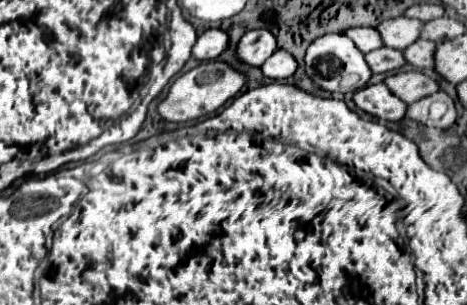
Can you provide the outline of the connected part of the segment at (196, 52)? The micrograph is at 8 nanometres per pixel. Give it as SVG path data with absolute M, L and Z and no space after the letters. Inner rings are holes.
M207 29L193 45L191 57L197 61L213 61L227 47L227 33L221 29Z

